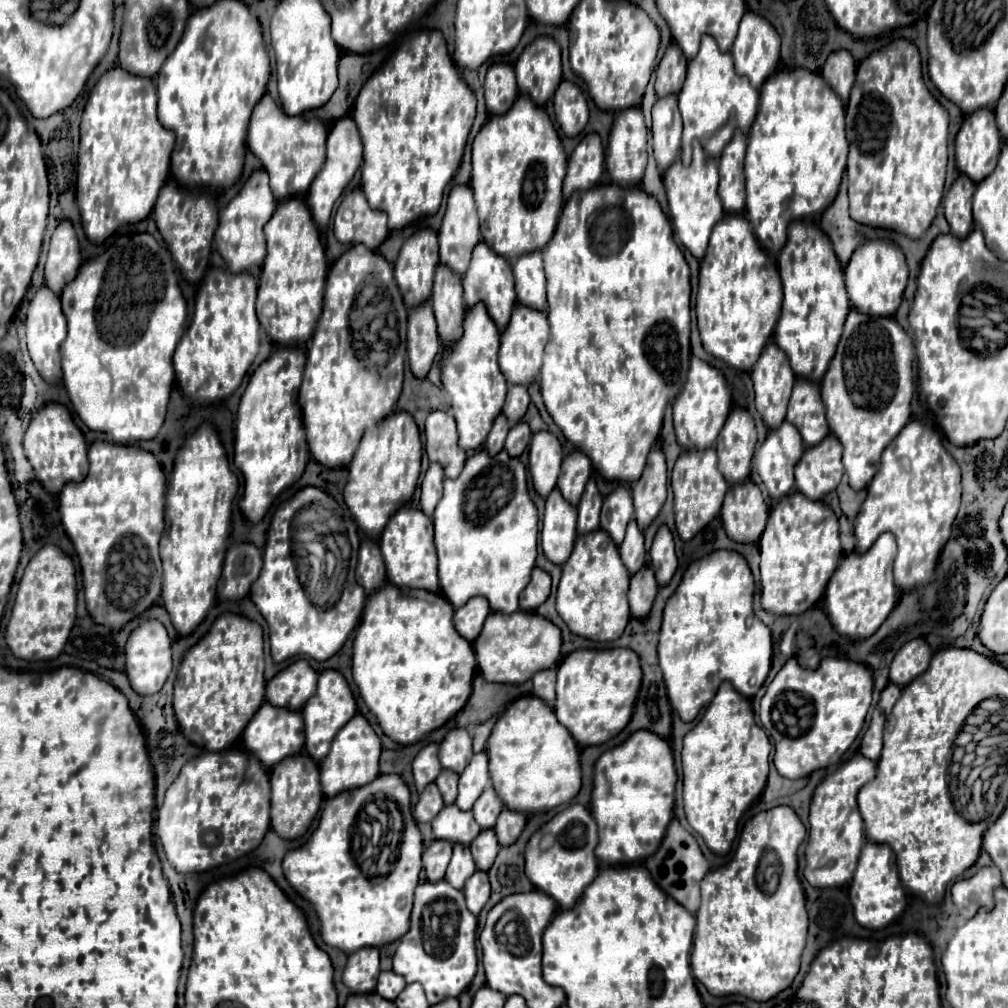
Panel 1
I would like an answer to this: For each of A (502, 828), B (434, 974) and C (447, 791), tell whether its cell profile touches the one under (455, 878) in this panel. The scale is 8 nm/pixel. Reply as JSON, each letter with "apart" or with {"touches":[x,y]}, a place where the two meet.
{"A":"apart","B":{"touches":[451,885]},"C":"apart"}

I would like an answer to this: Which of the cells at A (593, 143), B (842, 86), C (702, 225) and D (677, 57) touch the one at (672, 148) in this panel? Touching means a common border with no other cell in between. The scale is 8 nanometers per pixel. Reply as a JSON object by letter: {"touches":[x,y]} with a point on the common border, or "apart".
{"A":"apart","B":"apart","C":{"touches":[671,164]},"D":{"touches":[667,95]}}

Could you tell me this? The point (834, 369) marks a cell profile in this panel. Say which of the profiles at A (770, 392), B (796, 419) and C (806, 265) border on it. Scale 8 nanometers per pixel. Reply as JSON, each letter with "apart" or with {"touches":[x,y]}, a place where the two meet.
{"A":"apart","B":{"touches":[824,408]},"C":{"touches":[837,345]}}

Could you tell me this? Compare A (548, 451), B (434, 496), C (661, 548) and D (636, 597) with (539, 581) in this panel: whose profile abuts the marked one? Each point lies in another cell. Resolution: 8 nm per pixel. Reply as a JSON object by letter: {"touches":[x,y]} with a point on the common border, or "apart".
{"A":"apart","B":"apart","C":"apart","D":"apart"}

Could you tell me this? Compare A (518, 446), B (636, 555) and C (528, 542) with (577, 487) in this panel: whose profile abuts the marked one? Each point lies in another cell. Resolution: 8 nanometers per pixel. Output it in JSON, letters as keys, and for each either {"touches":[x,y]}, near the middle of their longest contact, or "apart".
{"A":"apart","B":"apart","C":"apart"}

